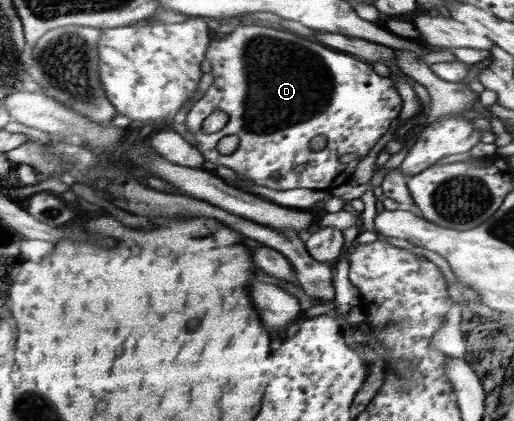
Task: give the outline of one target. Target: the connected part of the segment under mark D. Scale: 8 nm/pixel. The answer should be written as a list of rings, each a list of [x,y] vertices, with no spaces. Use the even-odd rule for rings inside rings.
[[[253,24],[244,25],[244,27],[240,25],[230,35],[226,35],[226,39],[220,39],[220,41],[212,39],[205,59],[212,64],[210,73],[214,76],[214,82],[204,96],[187,111],[186,122],[184,122],[198,143],[196,148],[204,153],[208,161],[230,167],[242,173],[244,177],[252,179],[254,183],[276,189],[276,191],[286,191],[296,187],[326,191],[326,187],[334,189],[346,183],[346,177],[352,177],[358,163],[388,131],[390,123],[399,117],[402,109],[402,100],[396,93],[393,78],[392,76],[380,77],[384,75],[380,73],[382,69],[376,69],[374,73],[370,65],[348,57],[348,53],[332,51],[320,43],[312,43],[306,37],[290,31]],[[214,109],[227,113],[228,121],[220,131],[203,133],[202,123]],[[226,135],[238,135],[239,144],[236,153],[222,155],[216,150],[218,141]],[[316,135],[325,135],[327,139],[325,148],[320,152],[314,152],[310,148],[310,141]],[[346,153],[356,153],[358,156],[349,163],[342,163],[340,157]],[[304,163],[309,167],[302,173],[296,173],[294,167]],[[274,171],[280,173],[278,179],[272,179]]]

